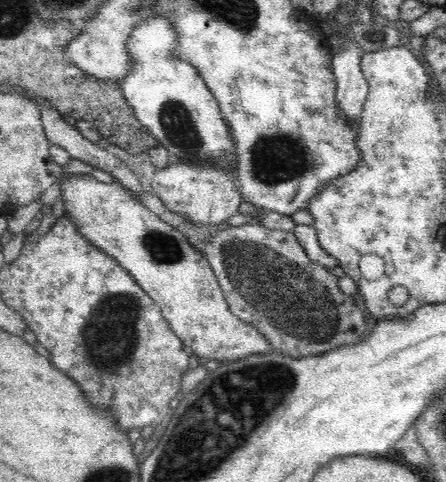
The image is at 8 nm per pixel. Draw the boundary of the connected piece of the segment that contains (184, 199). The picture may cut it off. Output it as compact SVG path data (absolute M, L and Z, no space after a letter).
M178 161L155 172L150 179L149 189L172 213L178 213L187 219L181 230L187 235L188 241L203 252L206 241L212 239L212 235L216 235L218 227L226 222L228 217L232 217L243 202L240 192L236 189L233 175L233 165L223 169L219 165Z

